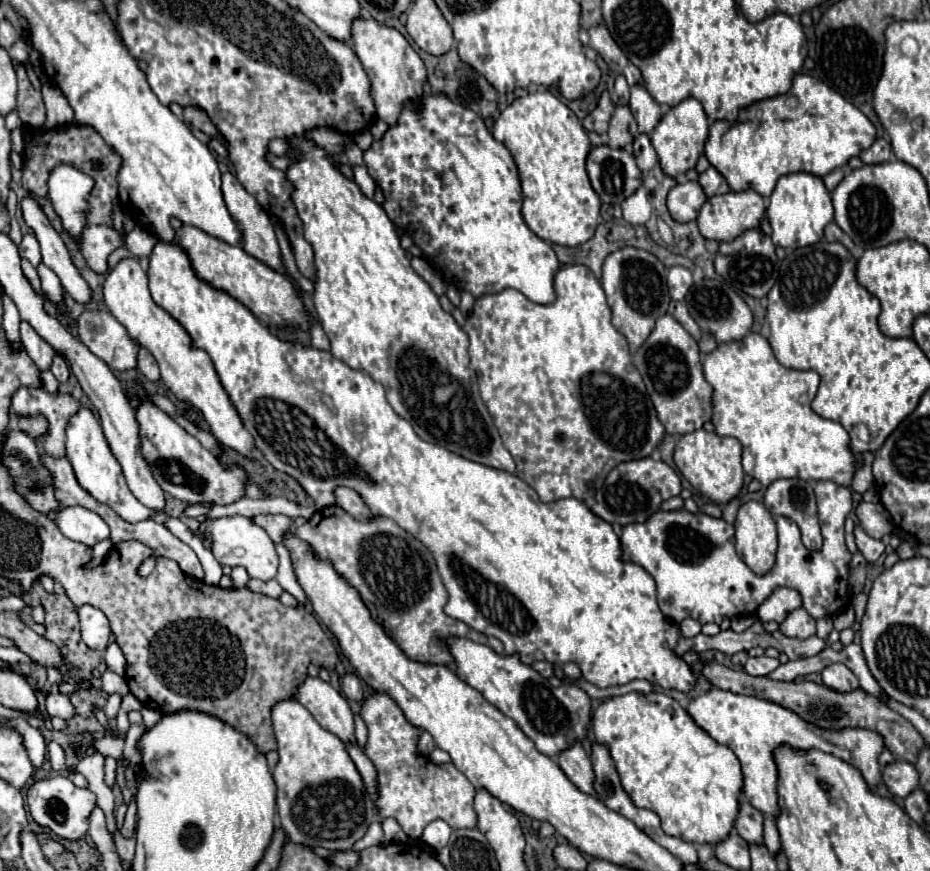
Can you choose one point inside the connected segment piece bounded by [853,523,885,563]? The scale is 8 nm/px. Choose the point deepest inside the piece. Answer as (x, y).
(871, 548)

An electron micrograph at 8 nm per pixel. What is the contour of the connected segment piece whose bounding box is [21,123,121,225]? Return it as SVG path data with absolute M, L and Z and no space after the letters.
M67 123L55 129L31 129L29 125L23 125L23 139L25 139L25 151L23 151L23 189L29 191L33 197L47 197L47 177L55 165L67 163L79 169L81 173L87 173L95 181L95 189L91 189L89 197L89 211L87 221L107 225L111 221L111 209L113 201L117 199L117 173L119 173L119 153L115 153L101 137L91 129L89 125L75 125Z

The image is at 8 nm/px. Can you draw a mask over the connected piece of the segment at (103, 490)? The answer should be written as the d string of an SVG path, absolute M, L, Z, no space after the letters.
M81 407L79 413L75 413L71 417L69 425L67 425L67 459L73 465L73 471L75 471L75 477L77 477L79 485L89 495L93 495L99 503L109 505L125 521L137 523L137 521L145 521L145 519L151 519L151 517L157 515L155 509L147 509L129 491L127 483L125 483L125 477L123 477L123 471L121 471L121 465L113 457L113 453L109 451L109 445L105 443L101 425L87 407Z

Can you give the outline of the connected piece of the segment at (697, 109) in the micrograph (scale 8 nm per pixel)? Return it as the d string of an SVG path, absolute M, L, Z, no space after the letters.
M693 97L681 101L679 105L671 107L663 119L659 121L659 125L649 133L651 145L655 147L657 155L659 155L659 163L661 169L669 175L669 177L679 177L685 171L693 169L699 161L699 157L703 155L703 145L709 137L709 123L707 123L707 115L701 107L701 103Z

